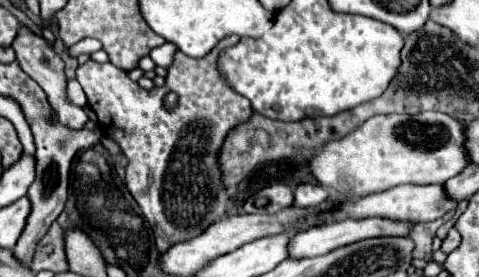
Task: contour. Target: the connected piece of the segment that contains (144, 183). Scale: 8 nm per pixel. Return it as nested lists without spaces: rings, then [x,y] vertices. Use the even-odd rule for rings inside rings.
[[[238,36],[222,38],[222,42],[200,60],[178,50],[168,68],[166,84],[152,90],[140,88],[124,70],[110,62],[100,64],[88,60],[76,70],[88,104],[98,116],[98,126],[118,142],[128,158],[126,186],[152,226],[158,250],[168,250],[178,242],[196,238],[228,212],[232,194],[228,186],[222,186],[218,154],[226,134],[234,126],[250,120],[252,106],[244,96],[226,86],[216,70],[216,58],[222,48],[238,42]],[[168,92],[176,92],[180,98],[174,110],[166,110],[162,104]]]

